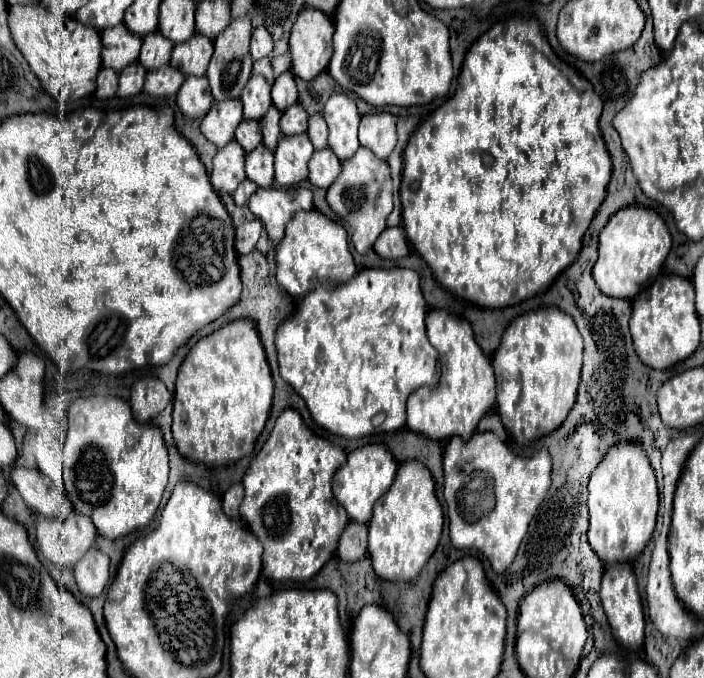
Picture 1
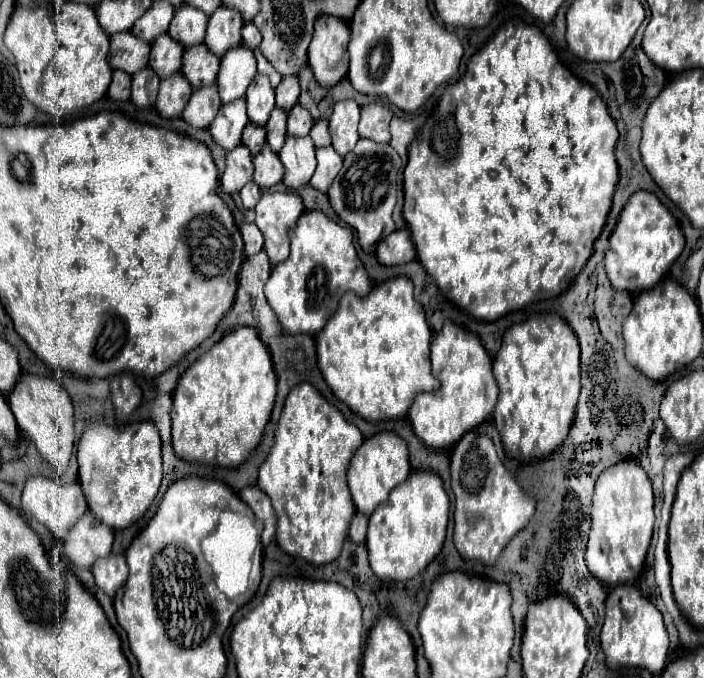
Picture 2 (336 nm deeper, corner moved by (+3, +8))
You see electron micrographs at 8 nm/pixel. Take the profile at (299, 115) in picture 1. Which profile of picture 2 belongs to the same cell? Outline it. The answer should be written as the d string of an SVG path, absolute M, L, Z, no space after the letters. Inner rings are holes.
M296 104L290 112L288 112L288 136L306 136L312 128L314 120L310 116L310 112L306 108L302 108L300 104Z

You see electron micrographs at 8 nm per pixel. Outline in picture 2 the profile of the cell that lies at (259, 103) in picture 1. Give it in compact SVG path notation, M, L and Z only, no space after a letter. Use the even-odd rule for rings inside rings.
M256 74L254 82L248 86L246 102L248 102L250 122L264 126L266 120L270 118L272 108L274 108L274 88L270 86L268 76Z

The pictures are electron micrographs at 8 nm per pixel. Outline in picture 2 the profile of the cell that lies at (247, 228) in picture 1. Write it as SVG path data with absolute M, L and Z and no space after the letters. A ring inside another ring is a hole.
M242 224L240 232L242 232L242 238L244 238L246 256L258 254L264 246L264 238L262 238L262 232L258 230L258 226L256 224Z

